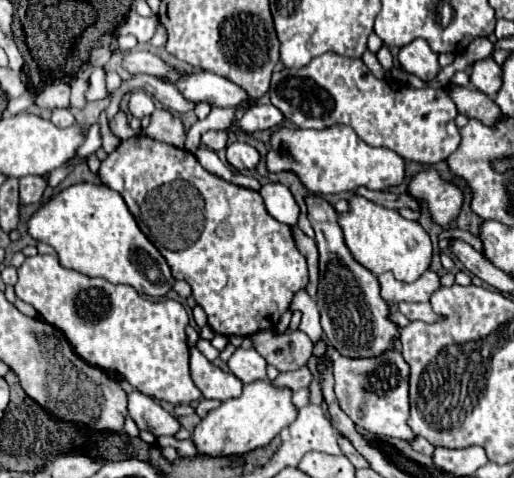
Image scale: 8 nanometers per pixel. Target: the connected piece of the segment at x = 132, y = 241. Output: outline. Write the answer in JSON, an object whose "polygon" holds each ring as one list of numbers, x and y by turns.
{"polygon":[[76,183,52,195,46,205,32,213,28,235,52,245,62,267,80,271,88,277,104,277,110,283,124,283,150,297,164,297,174,285,166,259,138,229,122,195,106,185]]}

